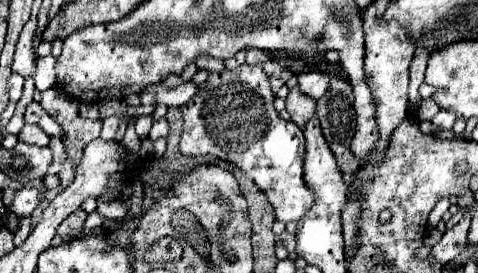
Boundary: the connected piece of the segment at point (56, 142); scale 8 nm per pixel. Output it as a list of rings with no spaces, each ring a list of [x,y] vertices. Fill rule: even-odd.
[[[51,136],[49,148],[51,148],[51,152],[53,152],[53,160],[55,160],[53,166],[51,166],[51,170],[49,170],[49,174],[57,174],[59,168],[61,168],[61,164],[63,164],[63,160],[65,160],[65,150],[63,150],[61,138],[59,138],[59,136]]]

